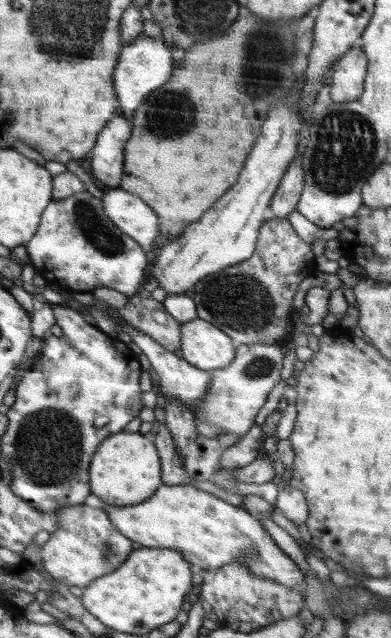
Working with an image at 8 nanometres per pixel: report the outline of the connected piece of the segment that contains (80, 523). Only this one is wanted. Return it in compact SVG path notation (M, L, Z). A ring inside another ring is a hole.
M77 505L61 508L56 515L59 530L51 533L49 541L41 548L43 563L55 581L61 581L70 588L85 588L91 582L114 573L141 548L114 526L107 510Z

